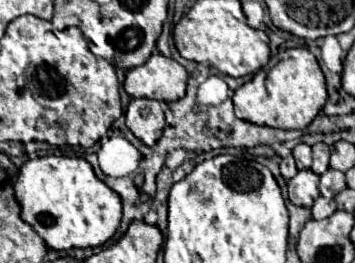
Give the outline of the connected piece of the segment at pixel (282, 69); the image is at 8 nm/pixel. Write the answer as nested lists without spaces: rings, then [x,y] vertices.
[[[307,47],[291,49],[287,59],[265,69],[261,75],[253,77],[249,83],[239,87],[233,95],[235,115],[239,119],[275,129],[305,129],[319,115],[325,101],[327,101],[325,77],[315,55],[311,55]]]

